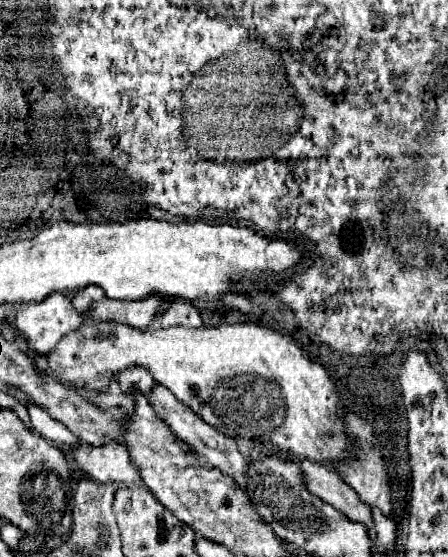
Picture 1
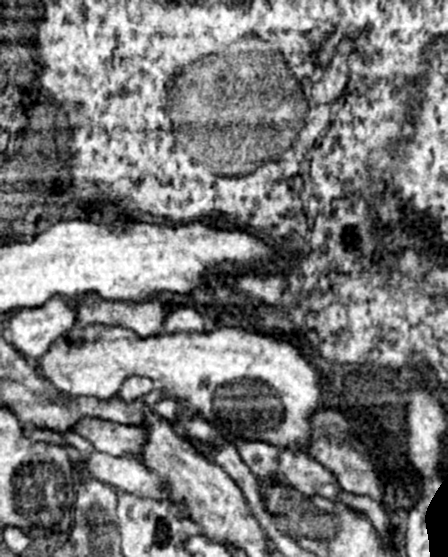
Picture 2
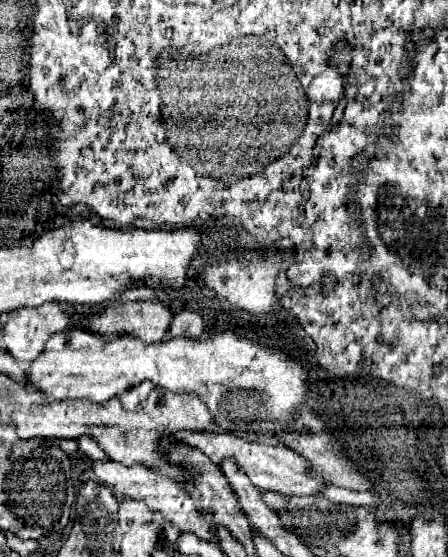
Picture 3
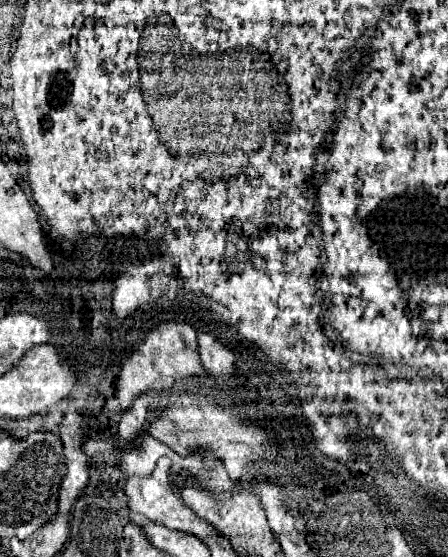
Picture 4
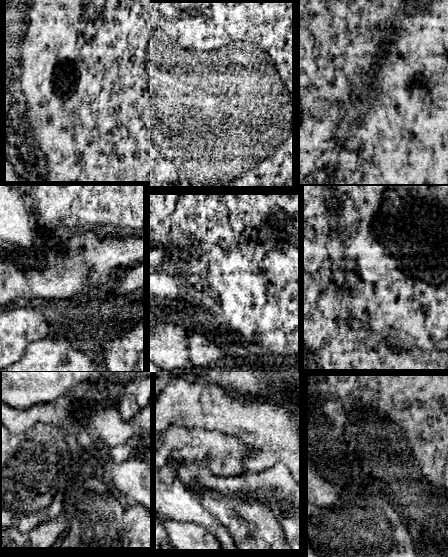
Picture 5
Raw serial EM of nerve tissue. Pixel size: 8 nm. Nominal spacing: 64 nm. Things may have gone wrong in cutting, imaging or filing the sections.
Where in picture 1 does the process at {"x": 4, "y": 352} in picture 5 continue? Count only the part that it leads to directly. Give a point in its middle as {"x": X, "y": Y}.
{"x": 41, "y": 325}

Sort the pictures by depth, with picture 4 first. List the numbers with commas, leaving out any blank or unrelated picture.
4, 5, 3, 2, 1

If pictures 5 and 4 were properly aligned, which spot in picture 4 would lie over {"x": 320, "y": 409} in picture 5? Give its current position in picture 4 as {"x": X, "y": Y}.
{"x": 311, "y": 405}

